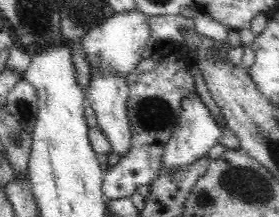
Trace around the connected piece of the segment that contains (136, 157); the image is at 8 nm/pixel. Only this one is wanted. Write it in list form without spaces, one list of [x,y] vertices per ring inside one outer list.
[[[151,55],[142,59],[126,75],[130,96],[126,112],[131,128],[131,145],[119,162],[104,172],[102,190],[107,200],[130,197],[139,185],[148,185],[163,170],[165,144],[171,139],[181,115],[181,99],[196,89],[187,65],[165,63],[165,59]]]

